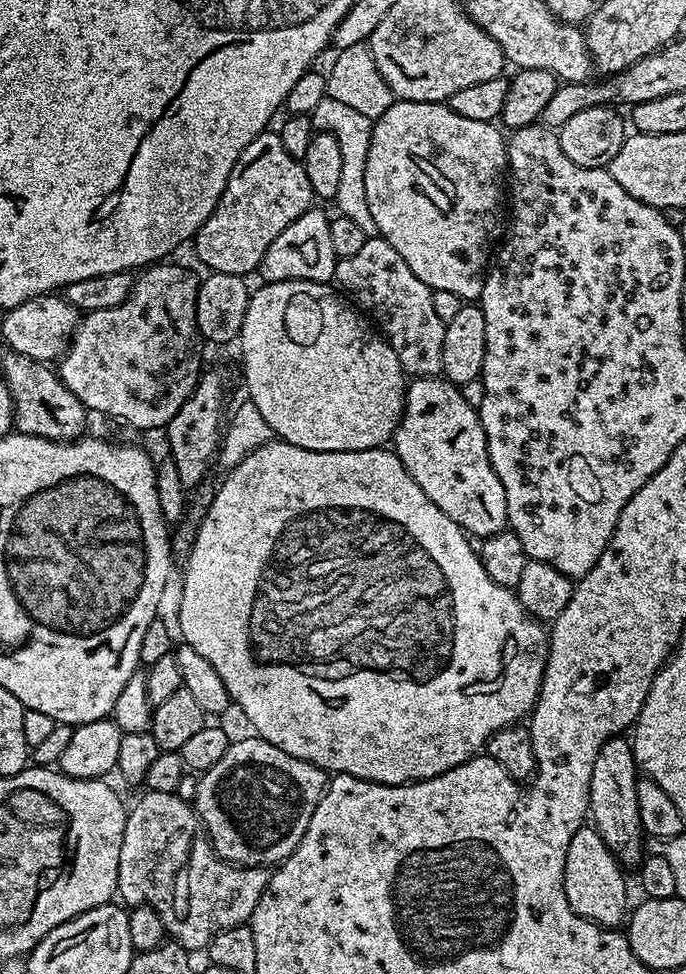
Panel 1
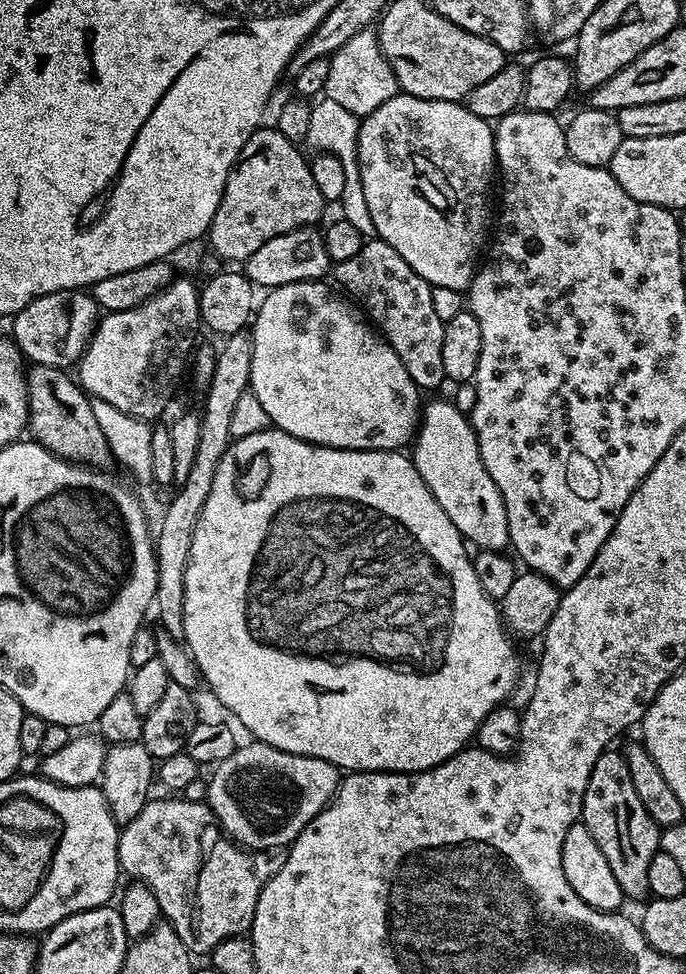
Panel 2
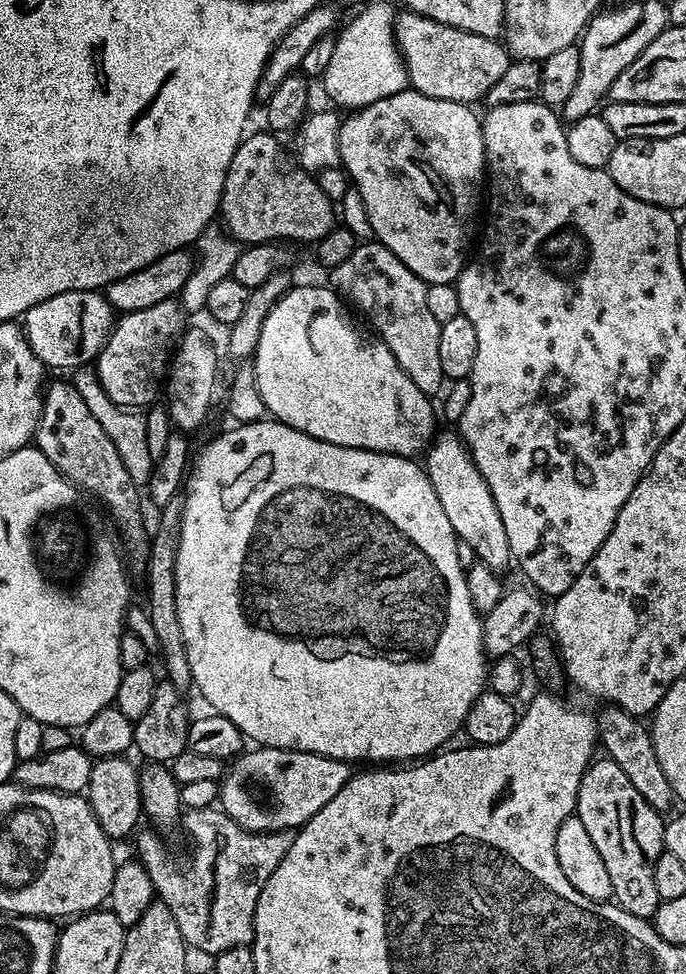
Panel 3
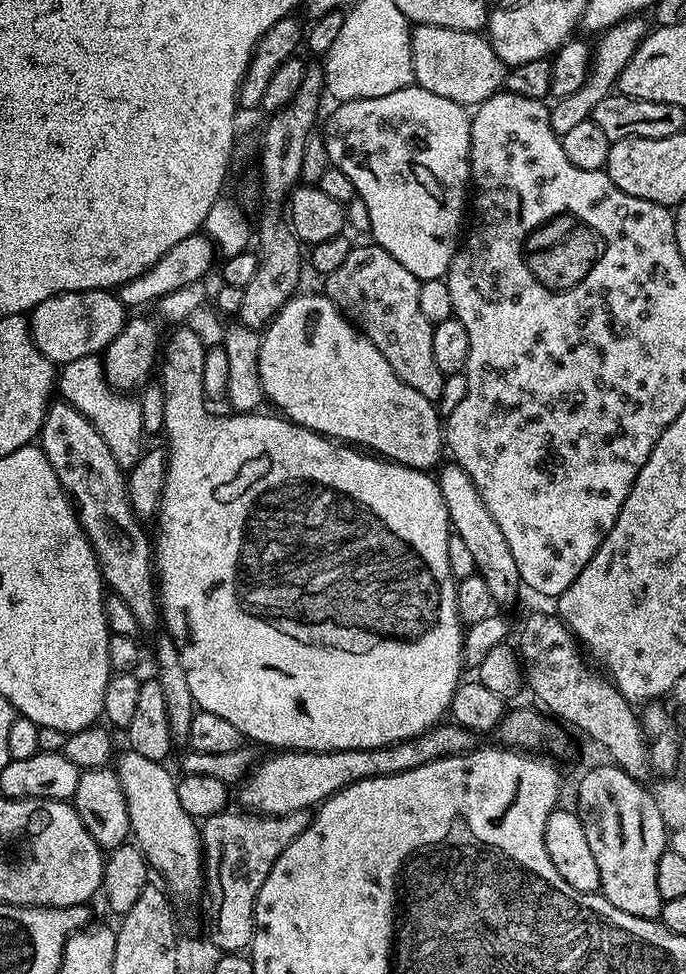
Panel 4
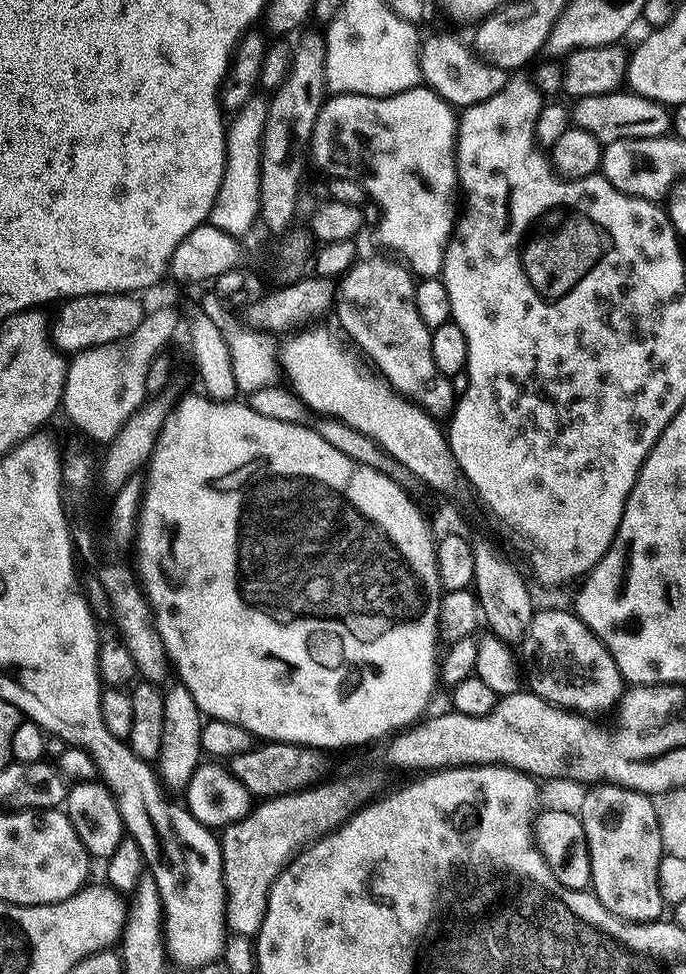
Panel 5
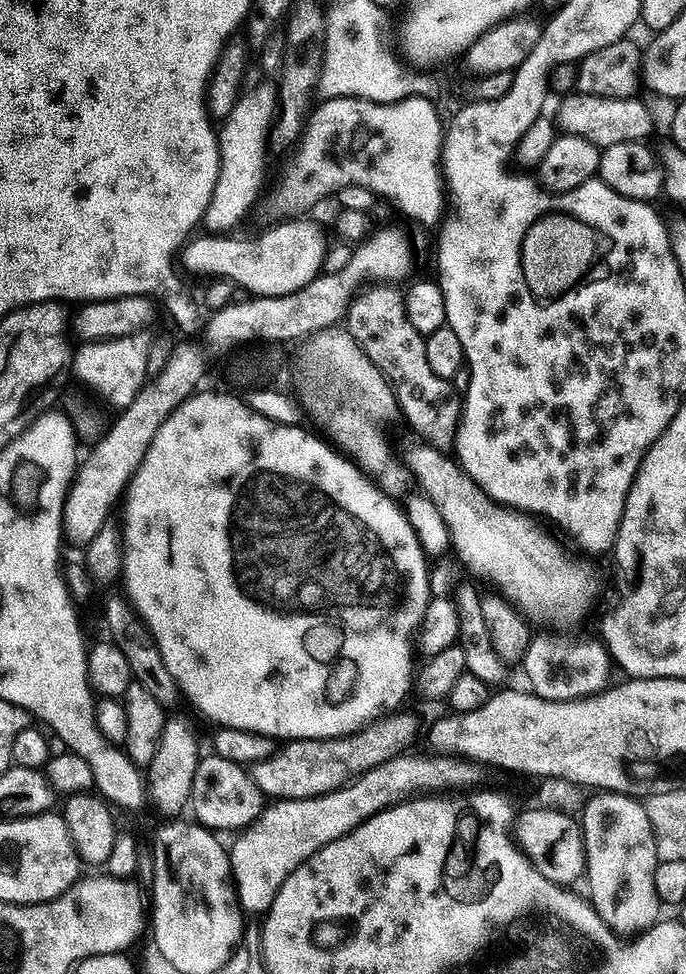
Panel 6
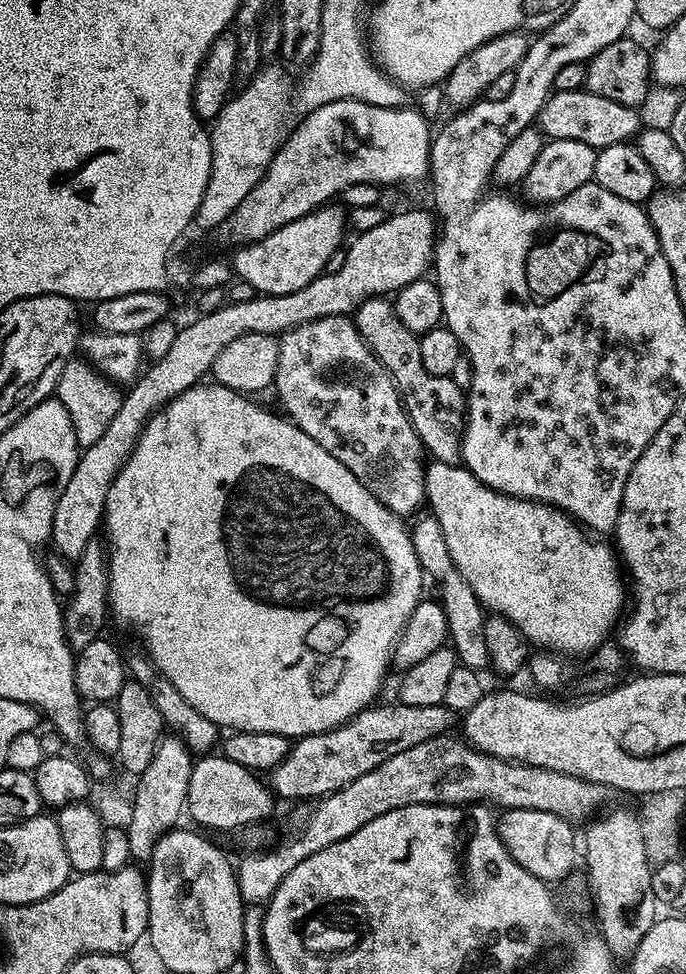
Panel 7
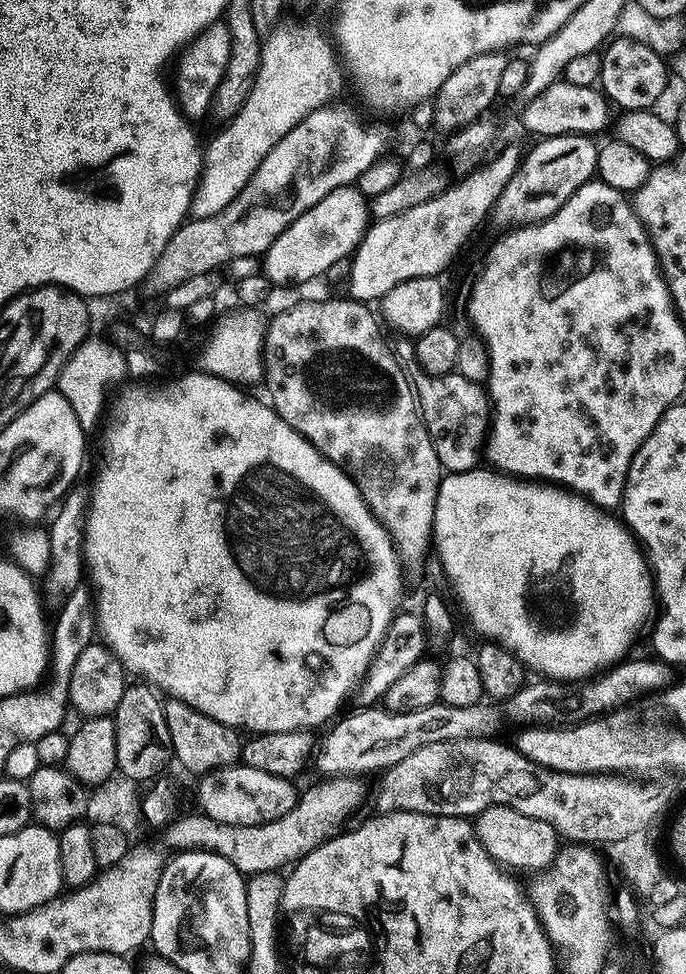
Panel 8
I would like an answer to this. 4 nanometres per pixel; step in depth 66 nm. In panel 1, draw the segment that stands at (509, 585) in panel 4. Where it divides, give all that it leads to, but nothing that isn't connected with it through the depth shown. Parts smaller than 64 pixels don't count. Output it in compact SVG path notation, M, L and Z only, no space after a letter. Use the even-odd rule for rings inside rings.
M421 376L407 385L404 416L396 427L394 451L402 466L406 466L410 478L422 486L422 494L426 494L426 498L430 498L430 502L434 502L434 506L445 512L465 533L484 539L505 529L508 518L506 492L490 462L480 413L466 402L466 398L462 398L457 385L440 376Z

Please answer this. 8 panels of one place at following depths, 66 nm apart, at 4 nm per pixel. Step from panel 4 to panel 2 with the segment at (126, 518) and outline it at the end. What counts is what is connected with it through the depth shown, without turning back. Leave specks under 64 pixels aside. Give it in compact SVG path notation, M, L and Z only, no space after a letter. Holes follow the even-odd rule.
M32 364L28 377L28 427L27 435L58 458L73 464L83 464L97 470L107 469L113 463L112 451L102 429L94 419L92 400L87 392L72 380L67 371L54 366Z

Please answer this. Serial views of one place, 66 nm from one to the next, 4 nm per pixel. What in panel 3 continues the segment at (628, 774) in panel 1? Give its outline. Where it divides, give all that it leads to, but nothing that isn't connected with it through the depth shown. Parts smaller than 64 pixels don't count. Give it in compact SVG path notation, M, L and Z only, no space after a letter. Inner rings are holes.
M609 758L597 759L589 764L578 790L574 815L586 826L598 854L602 854L602 862L610 873L610 886L615 903L638 918L648 920L655 917L656 908L661 900L658 889L654 887L654 862L665 852L664 827L665 817L651 808L650 803L642 798L633 783L623 774L621 767Z

